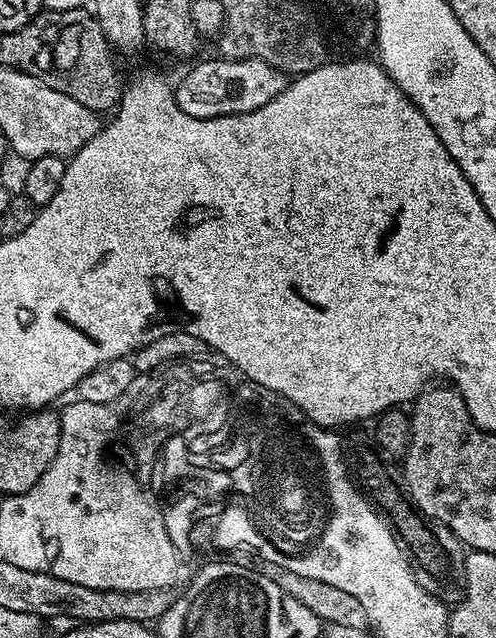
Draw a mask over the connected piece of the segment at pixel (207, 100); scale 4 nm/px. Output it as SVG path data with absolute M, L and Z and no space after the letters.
M214 57L199 63L174 88L177 105L189 117L212 119L222 115L240 115L261 109L287 88L288 76L263 59Z

